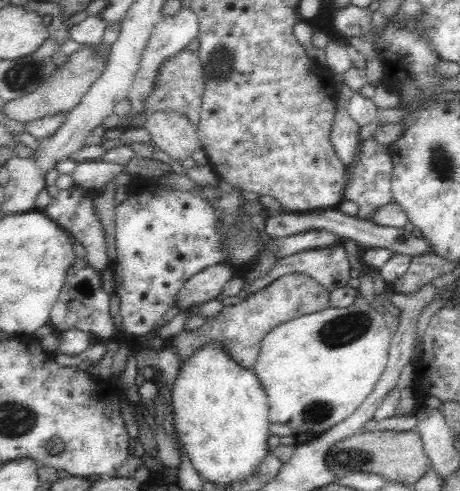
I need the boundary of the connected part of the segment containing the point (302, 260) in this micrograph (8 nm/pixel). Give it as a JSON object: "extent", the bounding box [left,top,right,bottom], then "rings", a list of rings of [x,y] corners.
{"extent":[250,244,354,293],"rings":[[[334,244],[330,248],[308,249],[280,257],[266,276],[250,284],[250,293],[290,273],[309,276],[331,291],[347,286],[348,280],[354,275],[343,245]]]}

